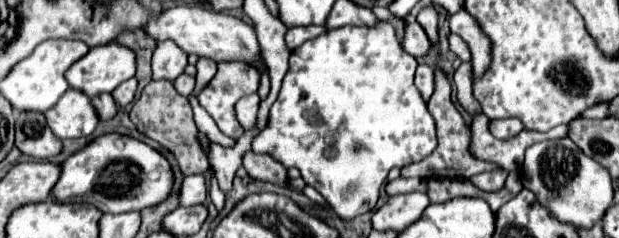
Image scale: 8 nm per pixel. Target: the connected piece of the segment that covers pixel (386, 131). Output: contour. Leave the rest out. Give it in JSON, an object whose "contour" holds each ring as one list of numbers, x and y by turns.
{"contour":[[380,20,374,26,342,26,342,28,330,30,326,34,318,36,318,38,312,38,312,40,304,42,300,48,296,48,290,54,290,70,286,72,286,76,282,80,282,88,280,88,280,94,278,94,278,100,270,108,268,126,254,136,252,150,256,154,270,154,278,162,282,162,286,168,298,168,302,178,304,178,304,182,314,186,340,218,356,218,356,216,372,210,376,206,378,196,380,196,380,186,384,184,384,180,386,180,386,176,388,176,388,172,392,168,404,168,408,164,420,162,422,158,432,154,434,148,436,148,434,118,428,114,426,102,422,100,422,96,420,96,420,92,418,92,418,88,414,84,416,66,418,66,416,58,406,54,400,48,398,38,396,38,396,28,388,20]]}

